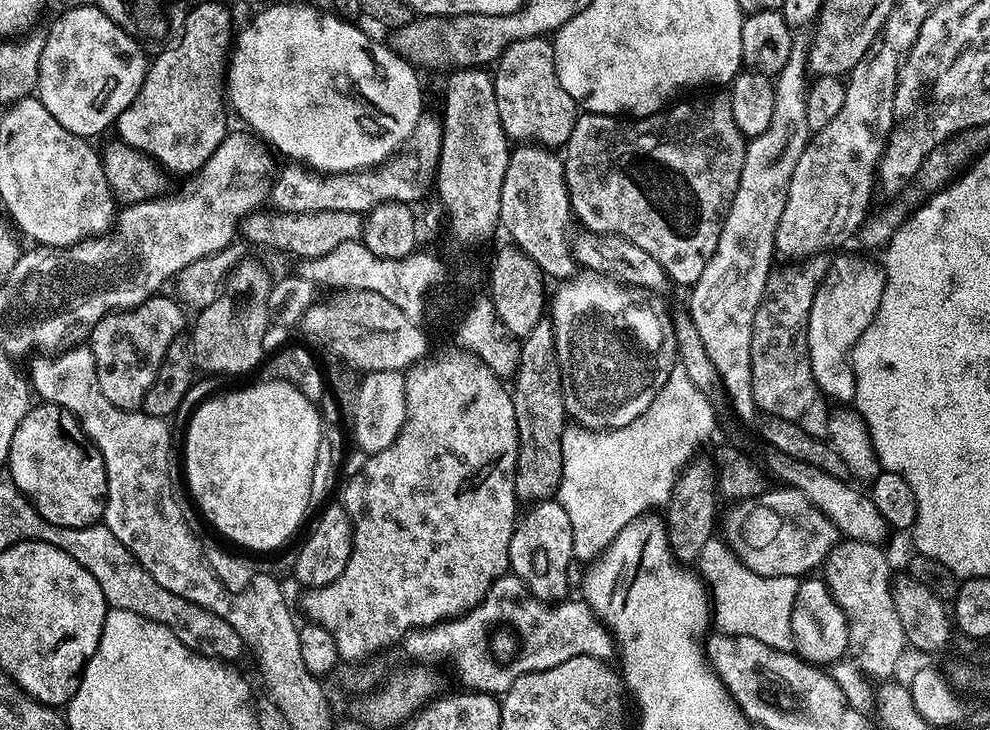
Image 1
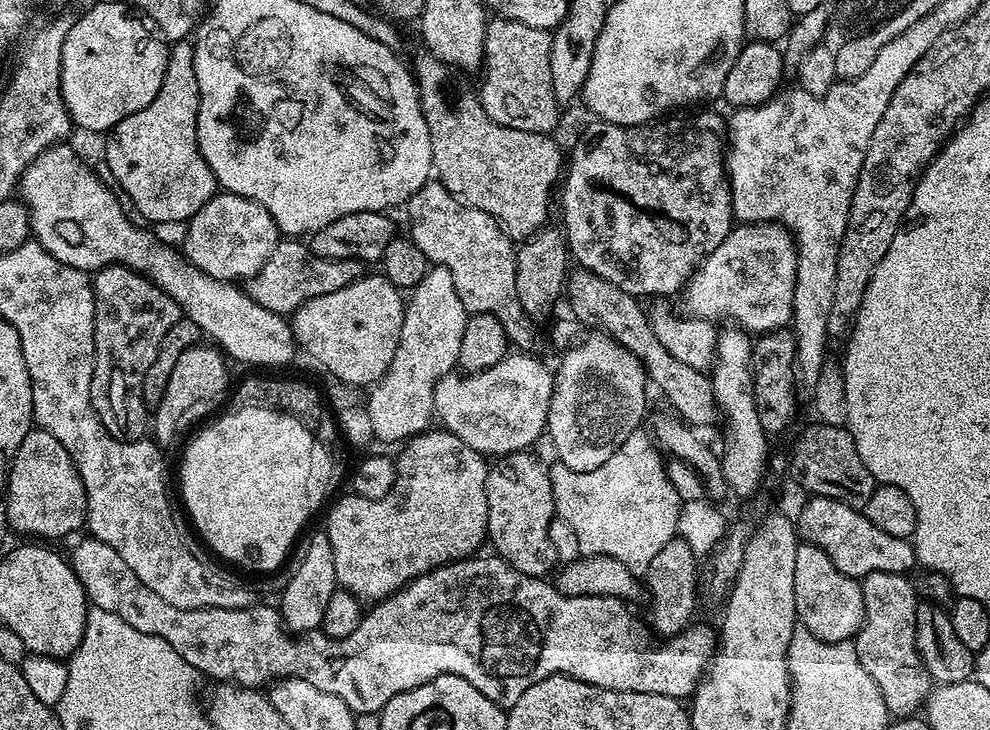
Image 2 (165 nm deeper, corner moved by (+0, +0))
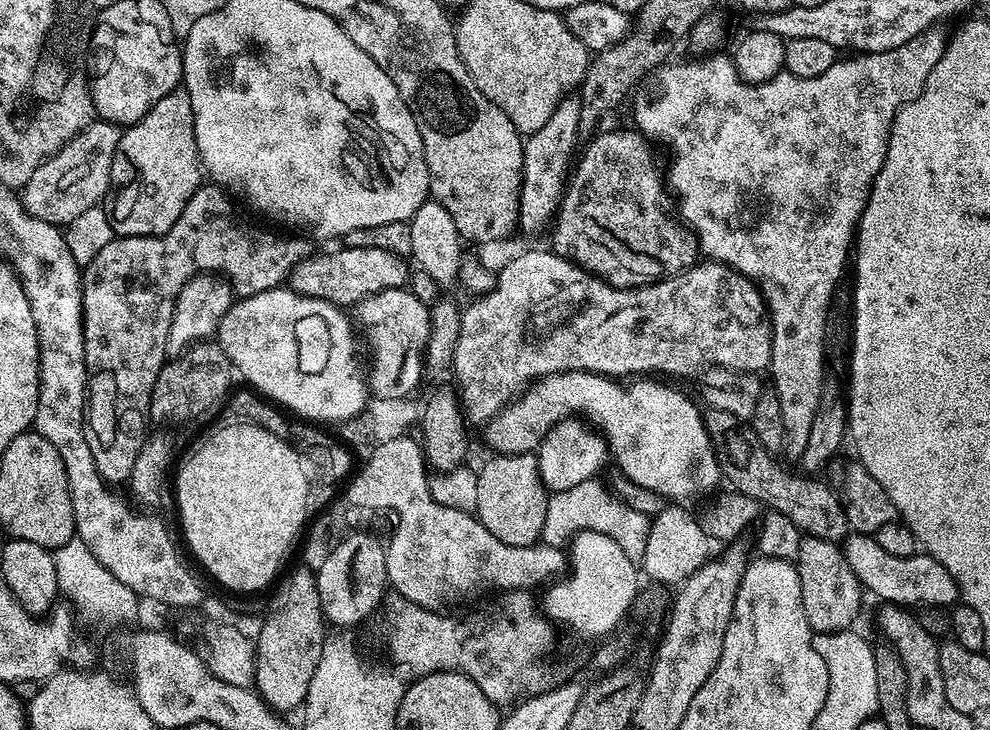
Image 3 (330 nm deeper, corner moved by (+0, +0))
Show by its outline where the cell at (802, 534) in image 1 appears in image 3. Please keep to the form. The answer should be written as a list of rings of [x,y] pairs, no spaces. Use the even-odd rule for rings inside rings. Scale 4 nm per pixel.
[[[852,534],[843,541],[842,551],[846,562],[850,562],[850,570],[861,582],[884,604],[898,604],[901,606],[927,606],[933,604],[939,608],[948,608],[960,600],[960,591],[950,578],[946,566],[927,554],[917,554],[898,558],[898,554],[889,554],[878,546],[875,538]]]

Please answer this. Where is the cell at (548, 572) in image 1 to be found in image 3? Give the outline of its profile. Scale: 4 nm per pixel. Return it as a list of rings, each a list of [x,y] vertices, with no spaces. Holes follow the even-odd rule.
[[[523,452],[522,454],[496,454],[491,457],[493,460],[485,462],[476,472],[476,510],[475,517],[480,520],[482,526],[486,526],[495,538],[508,543],[510,546],[530,546],[540,540],[542,526],[546,526],[546,506],[550,495],[545,488],[536,452]]]

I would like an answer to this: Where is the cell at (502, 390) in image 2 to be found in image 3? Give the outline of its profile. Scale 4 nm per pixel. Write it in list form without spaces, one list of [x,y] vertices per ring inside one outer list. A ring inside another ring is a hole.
[[[559,372],[553,376],[543,376],[535,384],[525,388],[493,420],[488,421],[483,429],[484,436],[488,439],[489,446],[493,448],[491,451],[496,454],[509,456],[536,452],[555,424],[583,414],[587,423],[603,436],[611,459],[613,461],[616,459],[615,467],[620,475],[662,496],[665,501],[673,505],[692,506],[695,500],[702,499],[707,492],[712,492],[719,486],[720,476],[722,477],[722,460],[713,437],[708,434],[708,426],[702,412],[700,416],[701,405],[695,399],[692,401],[686,393],[679,392],[668,384],[659,384],[656,380],[659,379],[636,378],[629,383],[633,383],[629,388],[623,388],[620,385],[623,383],[619,379],[599,376],[596,372]]]

